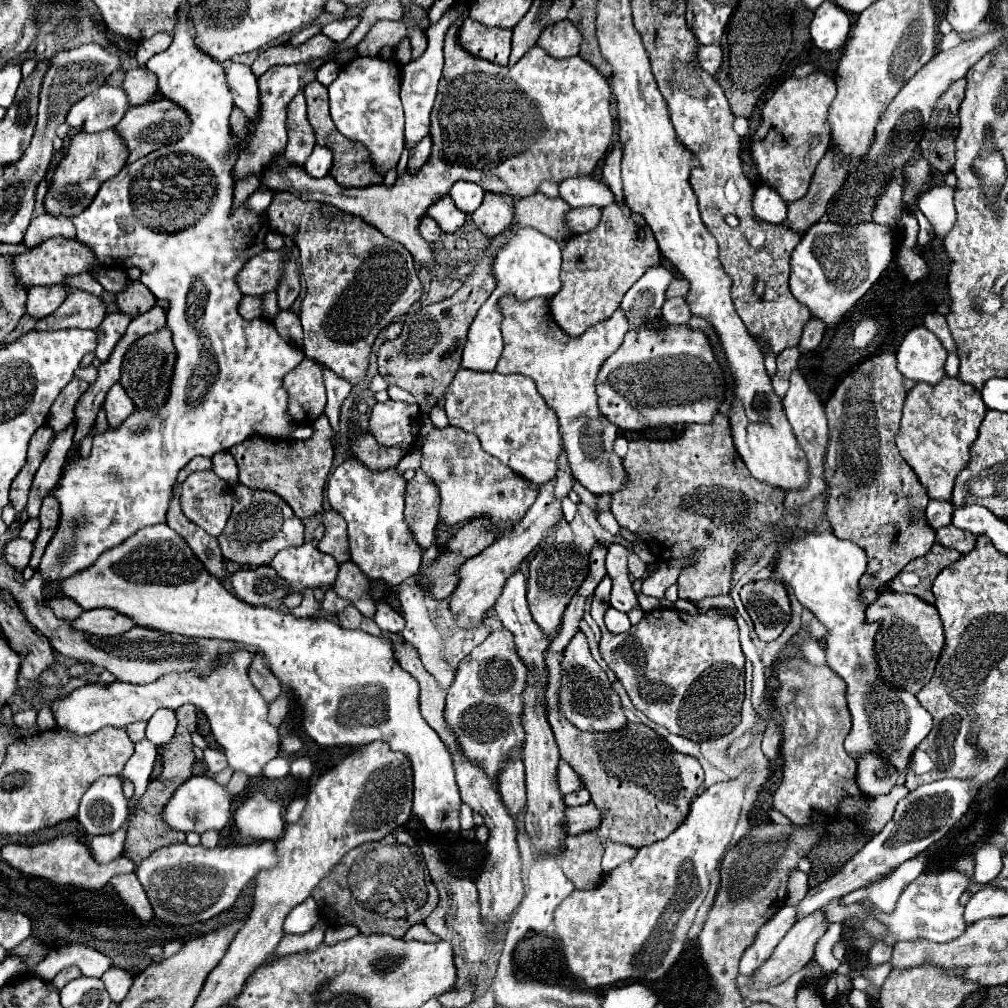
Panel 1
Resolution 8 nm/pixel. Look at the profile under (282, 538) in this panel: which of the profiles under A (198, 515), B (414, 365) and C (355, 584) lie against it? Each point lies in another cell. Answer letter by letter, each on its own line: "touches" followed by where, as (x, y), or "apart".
A: touches (230, 513)
B: apart
C: apart

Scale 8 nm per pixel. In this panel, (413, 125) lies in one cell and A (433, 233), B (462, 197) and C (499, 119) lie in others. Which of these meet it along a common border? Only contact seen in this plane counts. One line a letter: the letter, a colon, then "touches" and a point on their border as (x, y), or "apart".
A: apart
B: apart
C: touches (440, 77)

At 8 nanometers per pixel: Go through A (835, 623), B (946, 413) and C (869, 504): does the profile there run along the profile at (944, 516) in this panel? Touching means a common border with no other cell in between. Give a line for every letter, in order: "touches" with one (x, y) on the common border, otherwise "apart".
A: apart
B: touches (941, 499)
C: touches (926, 517)

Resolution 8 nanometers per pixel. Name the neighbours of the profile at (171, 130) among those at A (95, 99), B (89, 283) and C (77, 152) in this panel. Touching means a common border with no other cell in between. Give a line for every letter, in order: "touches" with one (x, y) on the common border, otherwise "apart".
A: touches (121, 118)
B: apart
C: touches (123, 143)

